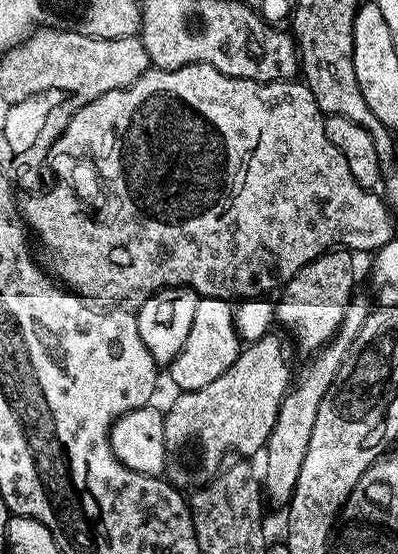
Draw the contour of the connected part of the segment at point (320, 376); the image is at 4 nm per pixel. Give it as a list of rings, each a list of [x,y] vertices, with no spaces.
[[[354,295],[349,298],[349,306],[343,315],[343,323],[337,334],[308,358],[305,370],[300,370],[295,384],[281,400],[279,415],[275,419],[275,427],[265,444],[265,477],[263,473],[263,493],[273,505],[288,506],[295,491],[295,479],[299,479],[299,467],[303,467],[303,455],[307,455],[307,443],[311,443],[311,427],[315,427],[315,415],[319,415],[319,403],[323,403],[323,395],[335,383],[335,375],[339,375],[339,367],[343,367],[343,359],[347,359],[347,351],[355,343],[359,331],[363,331],[363,323],[367,323],[371,312],[371,301],[368,296]]]

